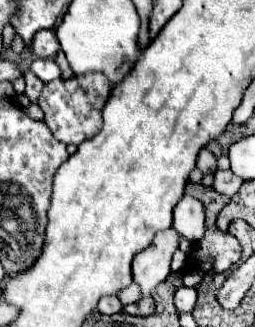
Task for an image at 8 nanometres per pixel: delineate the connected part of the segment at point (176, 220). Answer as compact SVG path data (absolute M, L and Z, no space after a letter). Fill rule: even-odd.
M185 195L173 211L173 229L177 233L181 233L183 237L187 237L191 243L199 241L199 237L203 237L203 229L205 229L205 209L199 203L199 199Z

